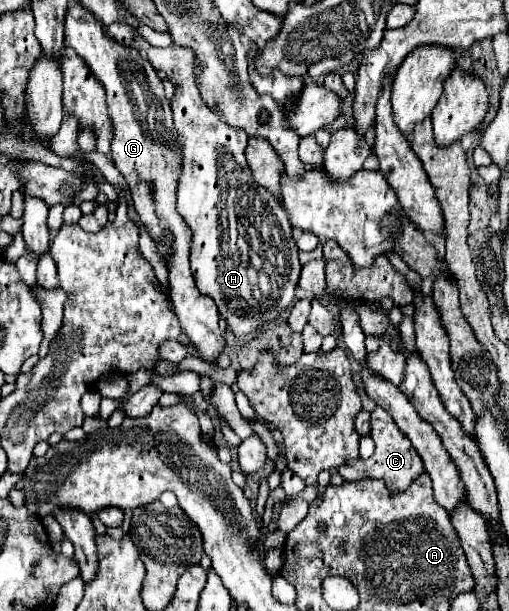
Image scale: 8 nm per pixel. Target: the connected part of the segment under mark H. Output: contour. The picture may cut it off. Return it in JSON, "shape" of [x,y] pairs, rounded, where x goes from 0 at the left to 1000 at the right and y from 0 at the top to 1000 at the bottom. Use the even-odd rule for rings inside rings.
{"shape":[[[226,34],[222,41],[206,44],[206,54],[222,67],[234,67],[234,74],[281,83],[289,100],[297,100],[297,106],[312,119],[320,119],[348,146],[348,155],[340,155],[336,162],[340,198],[352,218],[348,227],[360,234],[360,286],[348,306],[348,345],[379,378],[375,444],[391,476],[422,489],[434,519],[446,525],[466,552],[505,545],[525,525],[556,522],[580,489],[580,470],[591,444],[587,408],[572,385],[576,372],[564,358],[560,342],[532,316],[525,316],[525,309],[501,303],[501,293],[493,290],[493,277],[481,264],[481,241],[489,227],[485,218],[477,218],[477,211],[450,208],[438,191],[430,191],[426,182],[418,182],[399,165],[383,129],[383,87],[375,87],[375,80],[352,74],[336,74],[324,80],[301,77],[289,64],[281,64],[277,54],[265,54],[265,47],[250,47],[242,34]]]}

